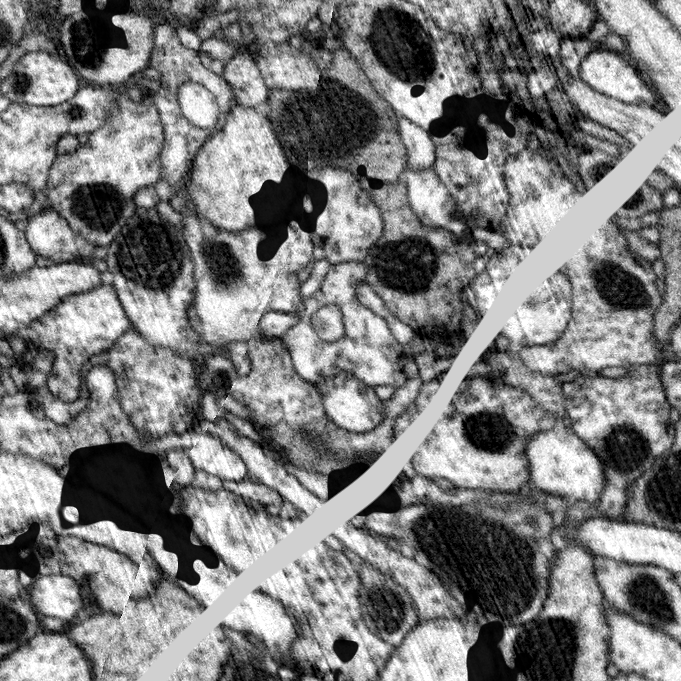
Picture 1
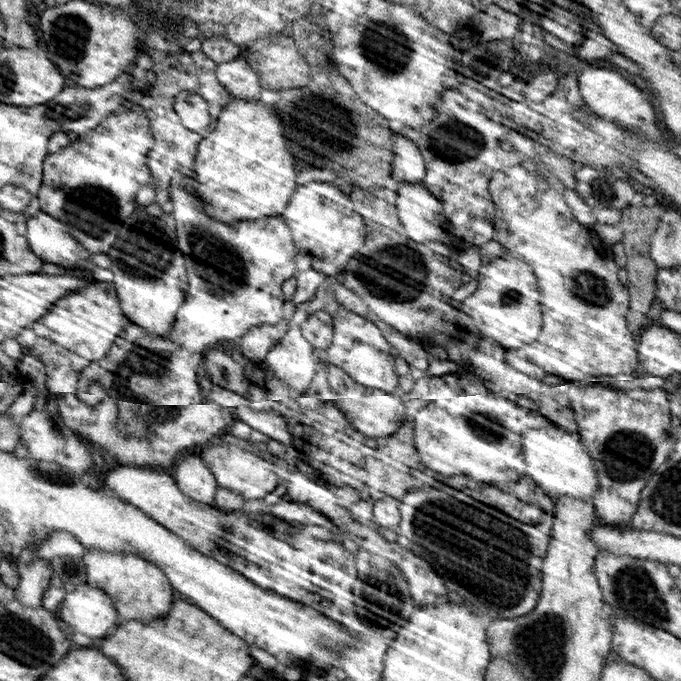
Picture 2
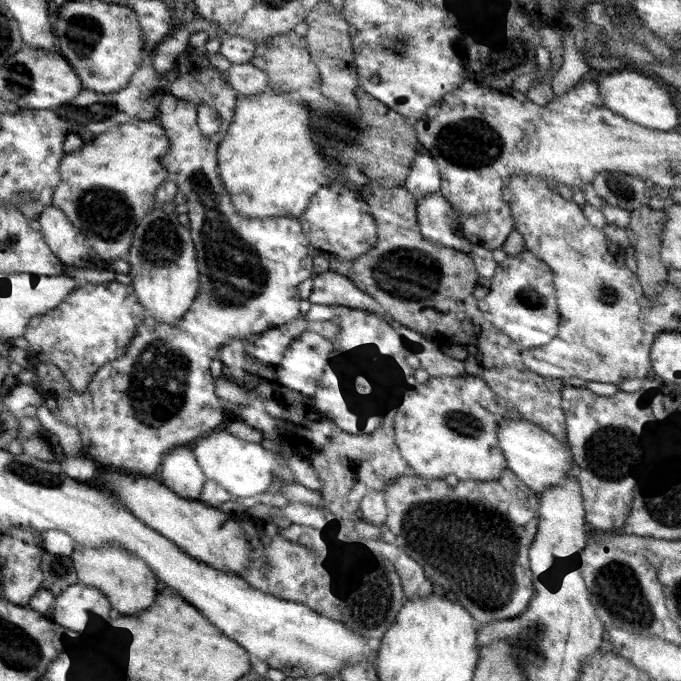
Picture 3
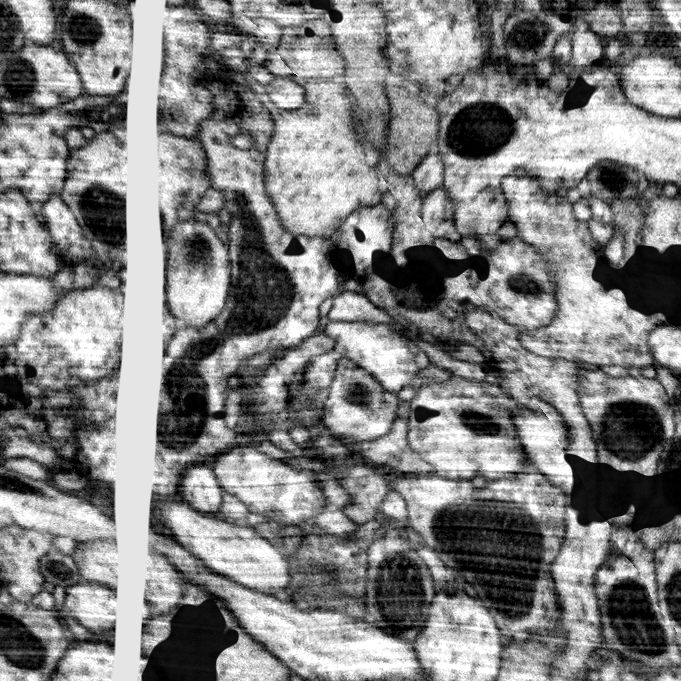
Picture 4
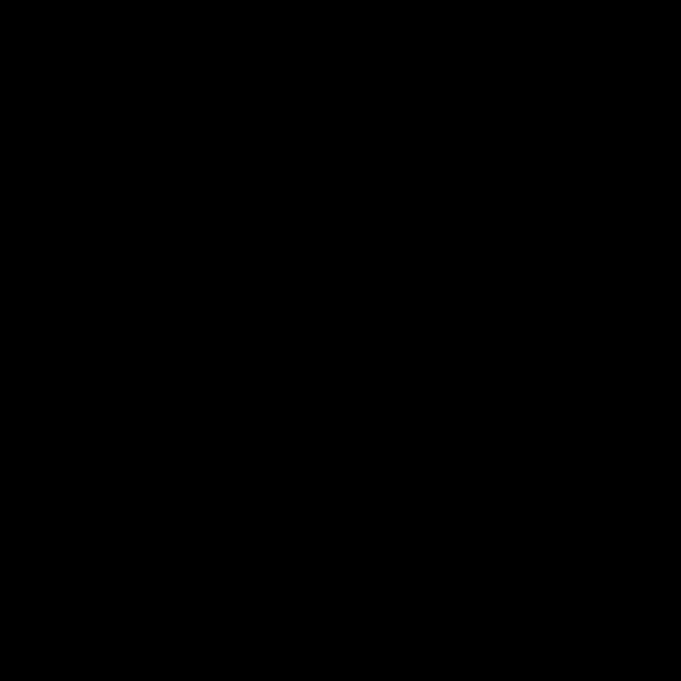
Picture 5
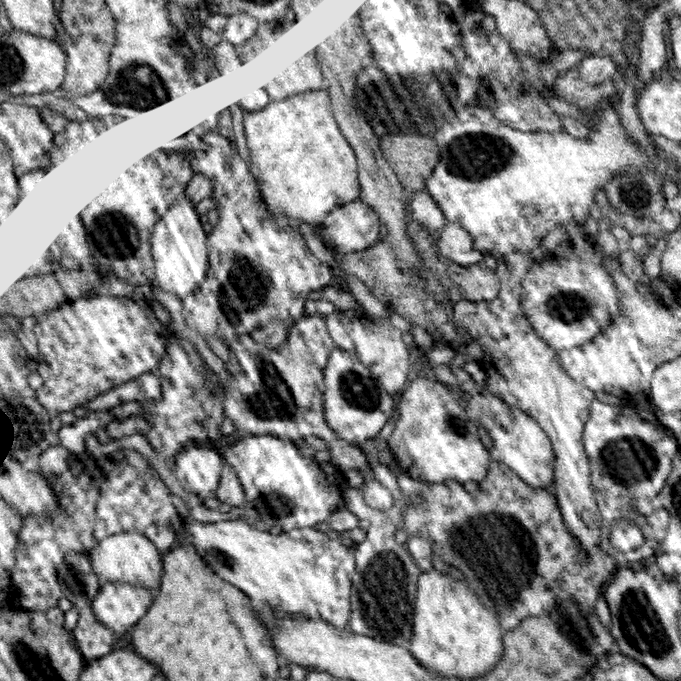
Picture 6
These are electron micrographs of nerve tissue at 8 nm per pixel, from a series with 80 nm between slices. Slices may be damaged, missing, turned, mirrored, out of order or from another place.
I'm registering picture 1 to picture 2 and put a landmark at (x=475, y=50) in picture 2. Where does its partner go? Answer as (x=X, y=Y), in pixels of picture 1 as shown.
(x=488, y=45)

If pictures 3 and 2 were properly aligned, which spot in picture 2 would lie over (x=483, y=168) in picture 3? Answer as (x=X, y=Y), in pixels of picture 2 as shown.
(x=469, y=168)

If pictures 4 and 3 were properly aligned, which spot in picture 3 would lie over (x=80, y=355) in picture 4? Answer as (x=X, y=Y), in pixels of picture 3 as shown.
(x=87, y=341)

